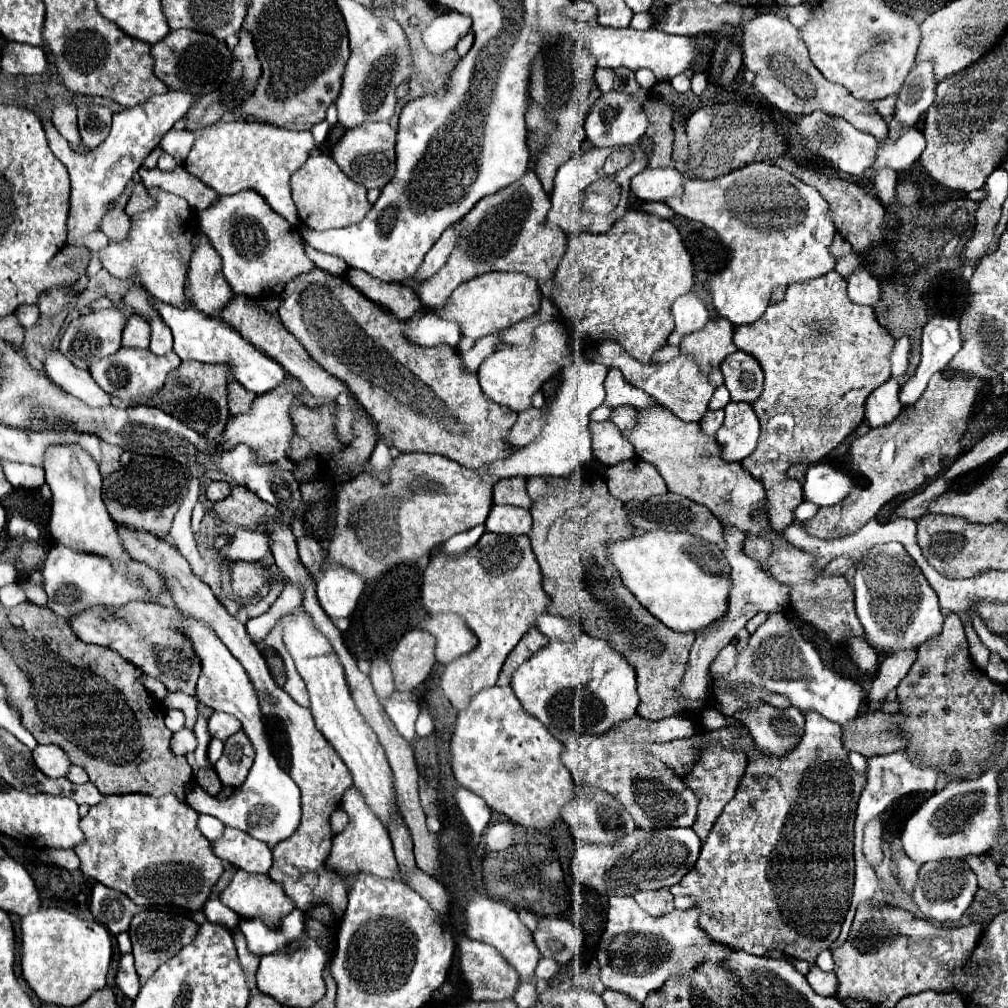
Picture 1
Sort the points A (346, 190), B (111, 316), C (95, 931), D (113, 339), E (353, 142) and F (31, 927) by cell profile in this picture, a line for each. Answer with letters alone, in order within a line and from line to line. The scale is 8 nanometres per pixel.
A
B D
C F
E

